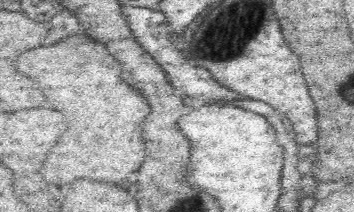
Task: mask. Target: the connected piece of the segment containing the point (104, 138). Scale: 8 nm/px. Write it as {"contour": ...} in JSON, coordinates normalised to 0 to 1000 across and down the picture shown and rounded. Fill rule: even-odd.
{"contour":[[[195,170],[150,217],[110,217],[82,245],[65,245],[54,264],[54,340],[76,349],[88,377],[105,387],[105,406],[121,425],[133,481],[155,519],[201,519],[212,547],[195,613],[161,660],[150,708],[138,717],[127,774],[121,774],[121,830],[138,868],[195,868],[223,840],[257,840],[257,849],[302,849],[302,858],[336,858],[359,840],[364,811],[381,811],[398,792],[410,755],[410,679],[398,651],[398,575],[421,538],[421,491],[376,425],[364,396],[342,377],[342,302],[314,264],[288,198],[263,179],[223,179]]]}

